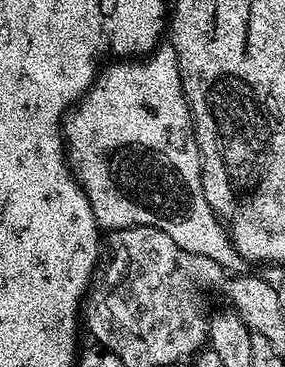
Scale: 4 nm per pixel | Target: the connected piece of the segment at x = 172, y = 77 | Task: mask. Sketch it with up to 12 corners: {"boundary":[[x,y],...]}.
{"boundary":[[175,45],[109,64],[67,114],[101,230],[243,270],[206,201]]}

